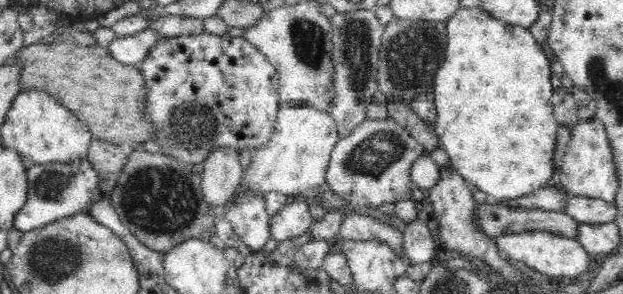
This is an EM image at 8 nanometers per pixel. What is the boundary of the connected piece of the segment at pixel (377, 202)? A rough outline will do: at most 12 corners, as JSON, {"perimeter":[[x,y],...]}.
{"perimeter":[[394,118],[366,119],[326,170],[340,199],[412,201],[423,145]]}

